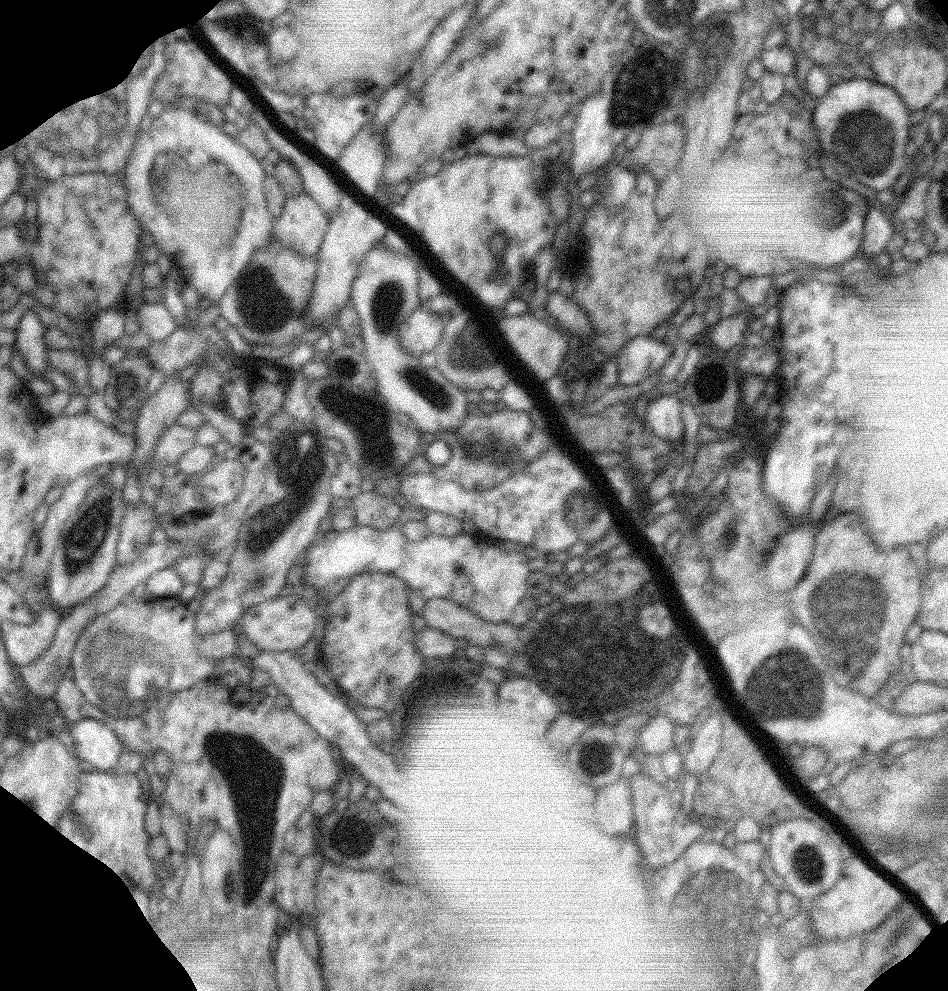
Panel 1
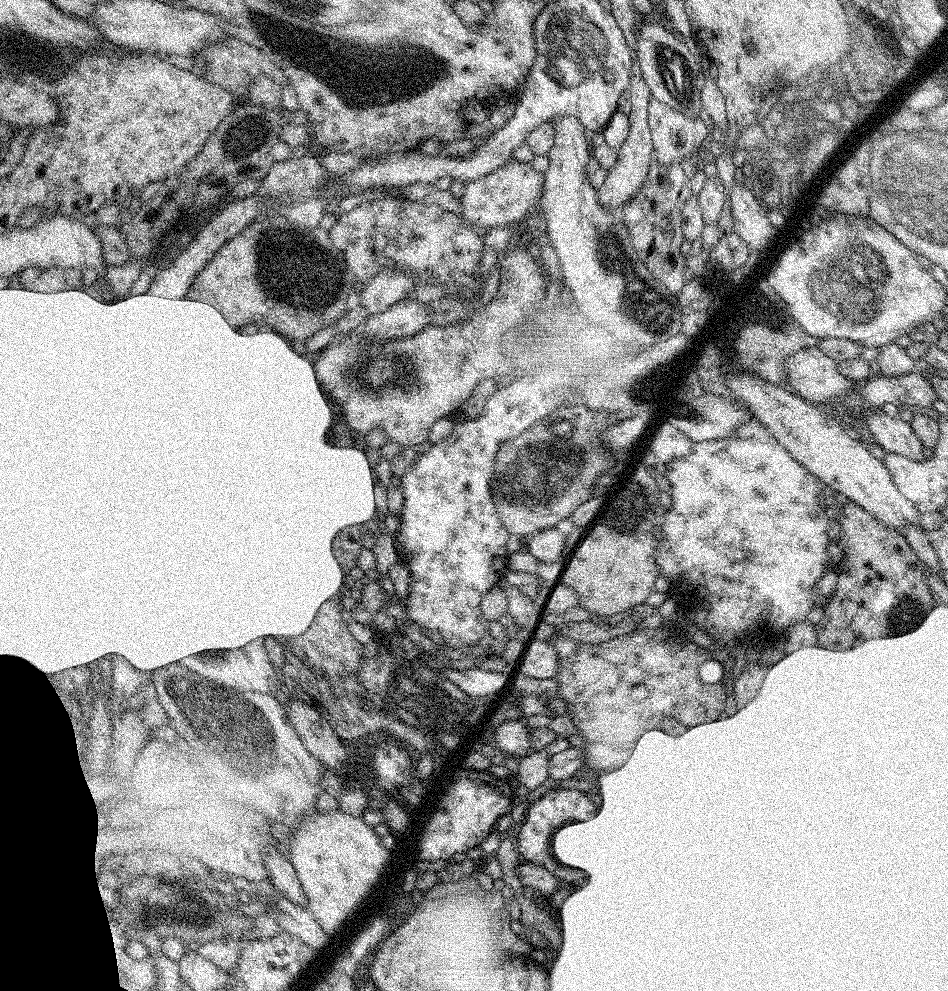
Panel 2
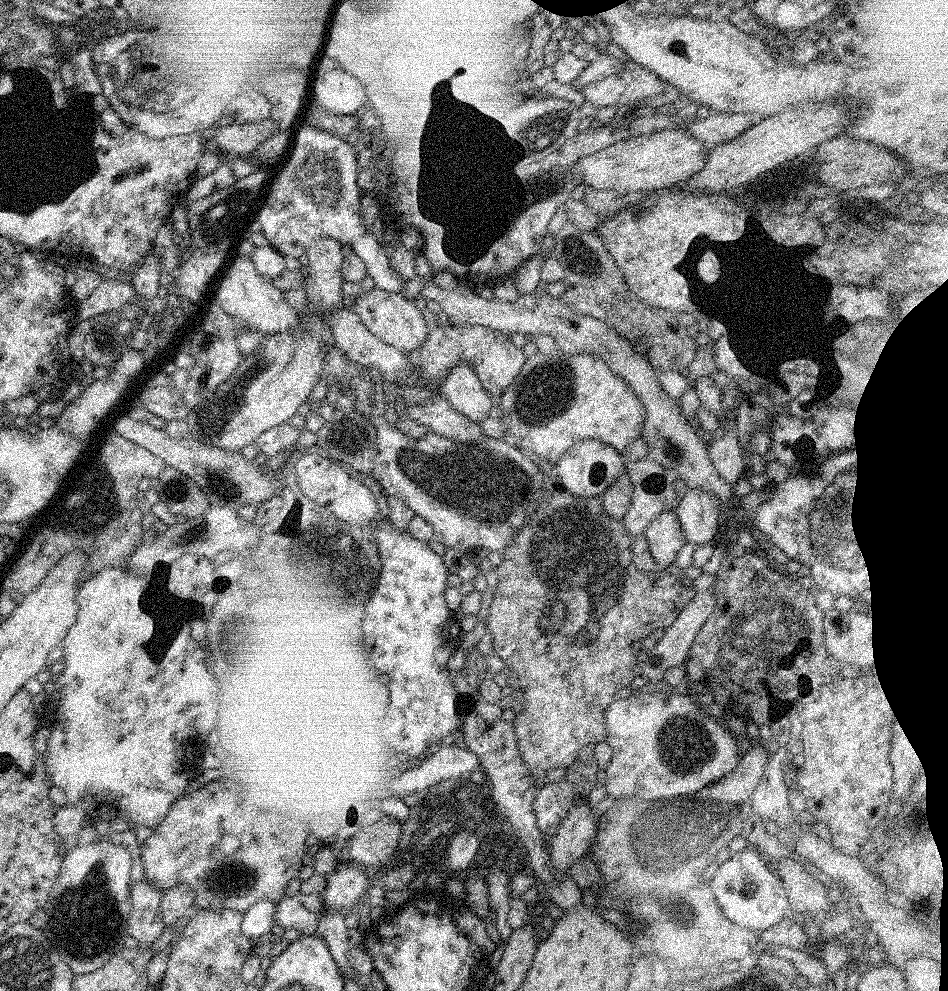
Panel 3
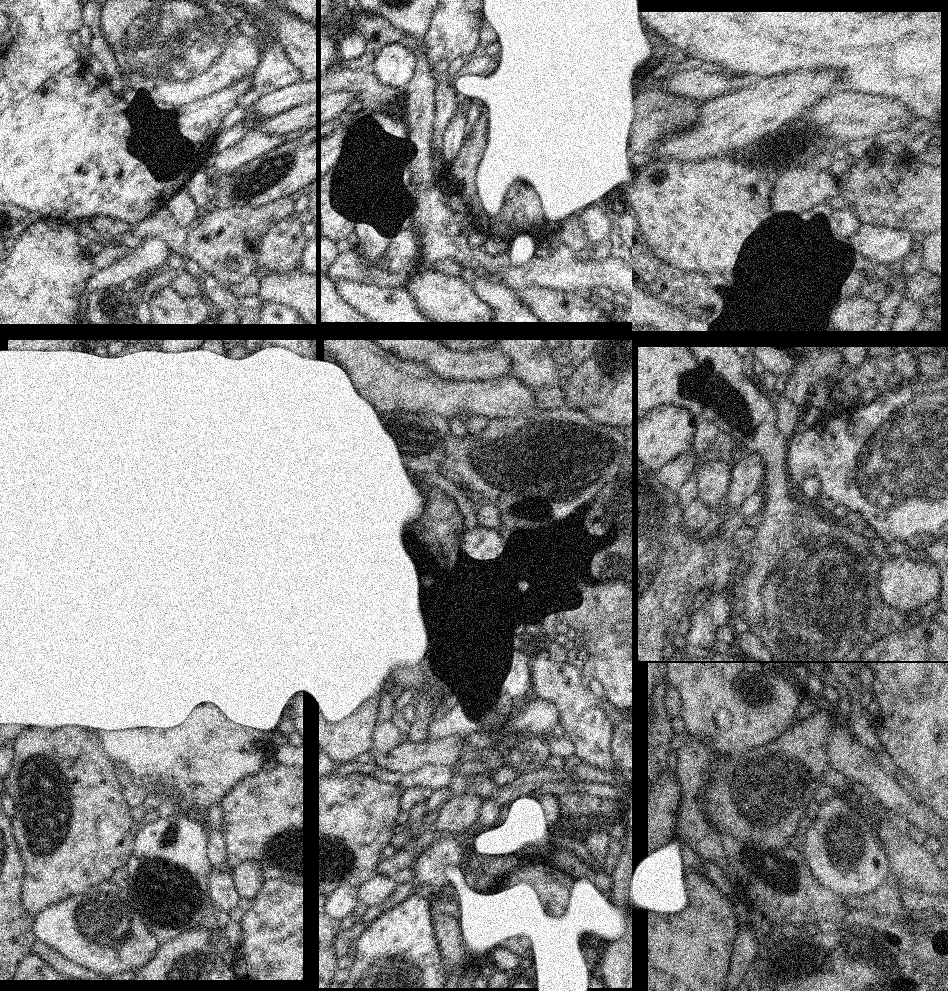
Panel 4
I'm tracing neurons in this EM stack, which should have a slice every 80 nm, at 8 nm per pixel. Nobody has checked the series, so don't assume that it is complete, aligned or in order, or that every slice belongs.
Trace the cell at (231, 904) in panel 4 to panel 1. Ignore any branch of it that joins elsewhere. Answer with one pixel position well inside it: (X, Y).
(660, 149)

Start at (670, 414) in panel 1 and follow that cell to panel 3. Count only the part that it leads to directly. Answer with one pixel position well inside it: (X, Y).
(453, 763)

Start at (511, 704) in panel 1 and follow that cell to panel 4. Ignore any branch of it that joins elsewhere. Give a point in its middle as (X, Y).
(661, 435)

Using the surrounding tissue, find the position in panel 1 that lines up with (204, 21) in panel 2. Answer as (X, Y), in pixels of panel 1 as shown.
(273, 922)

